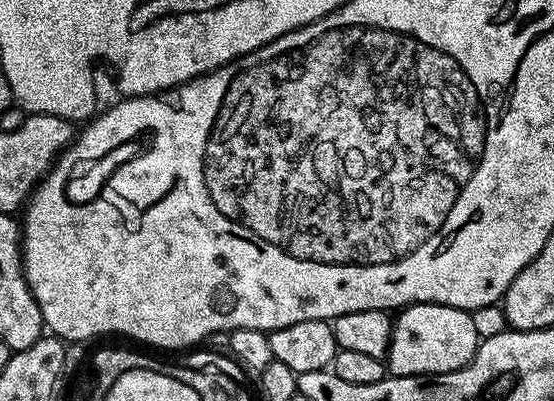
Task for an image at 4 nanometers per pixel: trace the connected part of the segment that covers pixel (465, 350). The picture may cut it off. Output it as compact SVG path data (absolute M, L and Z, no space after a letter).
M416 302L396 315L387 355L387 370L390 375L399 376L455 372L473 359L478 345L470 311L440 306L434 302Z

